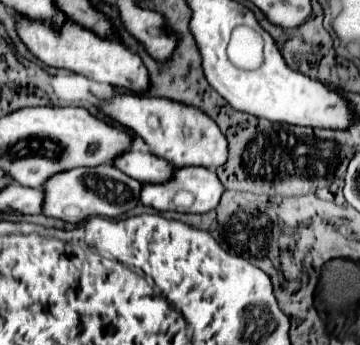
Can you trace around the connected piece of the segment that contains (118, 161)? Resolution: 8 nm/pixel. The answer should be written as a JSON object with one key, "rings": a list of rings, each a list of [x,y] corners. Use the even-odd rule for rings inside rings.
{"rings":[[[127,150],[125,154],[119,154],[113,160],[115,168],[121,168],[123,174],[139,180],[139,182],[165,182],[165,178],[171,178],[173,174],[173,166],[157,156],[153,156],[151,152],[135,152],[135,150]]]}

